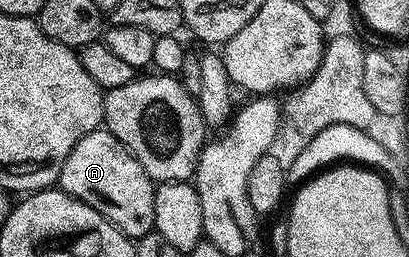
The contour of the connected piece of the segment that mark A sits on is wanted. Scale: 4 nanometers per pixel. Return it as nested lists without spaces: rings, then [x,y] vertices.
[[[102,127],[83,135],[83,139],[75,143],[75,147],[61,162],[59,172],[62,193],[87,203],[87,207],[103,215],[126,237],[140,239],[154,232],[155,182],[108,129]]]

